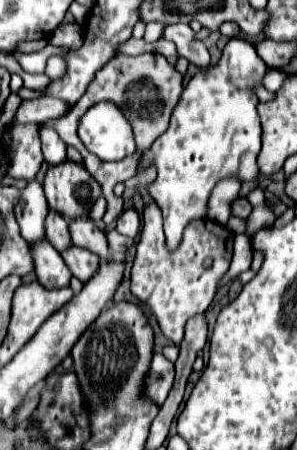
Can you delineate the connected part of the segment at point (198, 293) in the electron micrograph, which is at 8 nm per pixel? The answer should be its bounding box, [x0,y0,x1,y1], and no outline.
[131,203,235,345]

